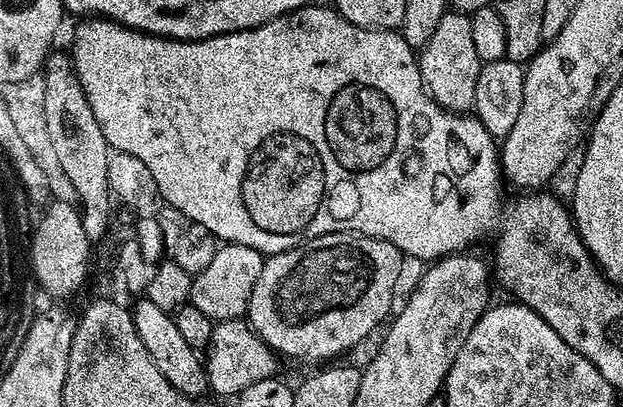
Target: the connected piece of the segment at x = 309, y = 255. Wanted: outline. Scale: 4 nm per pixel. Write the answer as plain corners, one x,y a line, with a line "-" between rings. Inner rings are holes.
353,232
330,233
329,235
314,237
311,241
303,242
302,245
294,245
291,249
270,254
264,260
261,267
261,275
257,275
257,283
253,283
253,291
247,304
245,320
251,326
252,331
280,358
288,357
291,361
330,362
332,360
330,357
337,357
345,352
346,349
351,349
354,345
361,344
379,324
382,326
392,316
393,308
391,309
391,300
395,297
395,288
399,285
399,272
402,271
403,264
405,264
405,258
399,249
393,247
393,243
382,241
376,237
364,237

